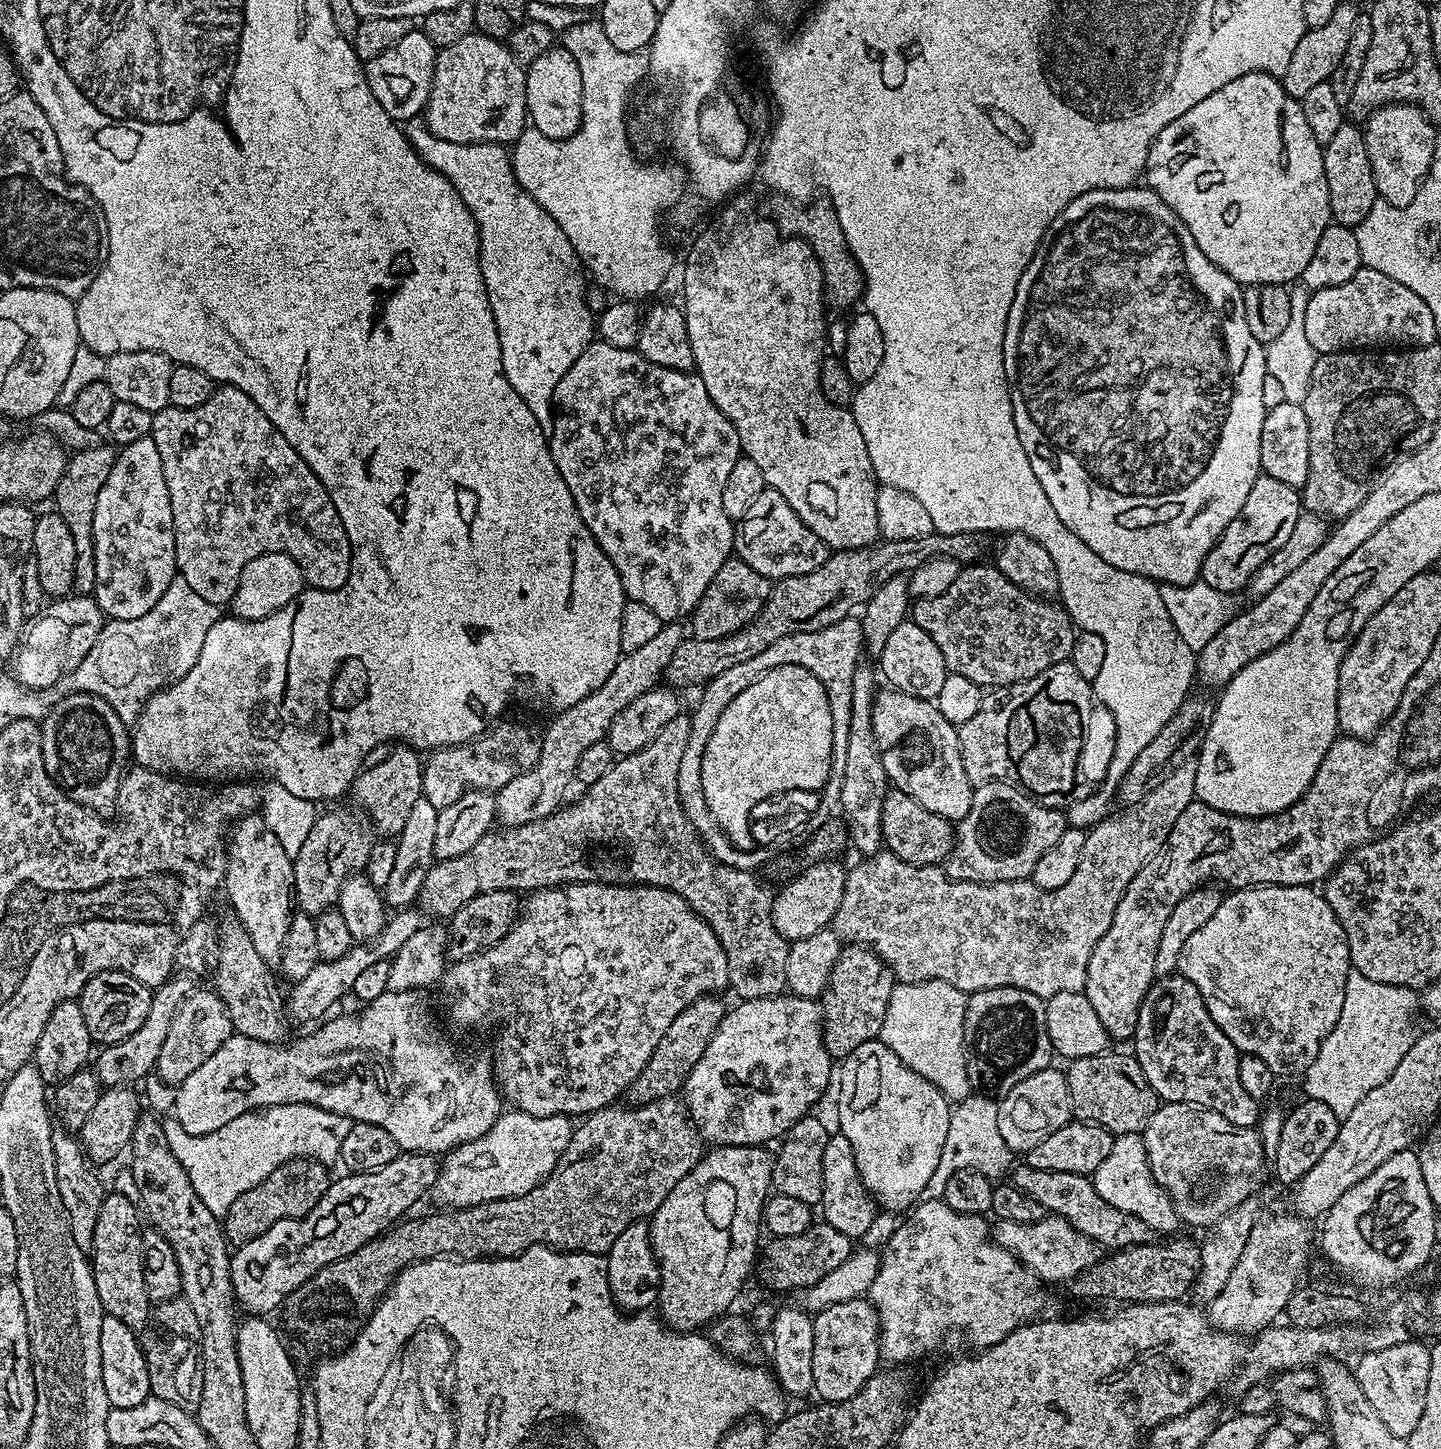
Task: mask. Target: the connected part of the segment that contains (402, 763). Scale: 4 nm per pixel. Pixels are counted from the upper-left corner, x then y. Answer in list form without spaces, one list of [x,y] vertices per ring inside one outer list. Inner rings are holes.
[[[396,746],[389,751],[386,759],[378,762],[378,766],[361,771],[352,782],[350,796],[356,799],[355,807],[367,817],[381,837],[396,838],[404,831],[406,822],[410,822],[414,802],[418,802],[425,792],[426,773],[421,753],[411,746]]]

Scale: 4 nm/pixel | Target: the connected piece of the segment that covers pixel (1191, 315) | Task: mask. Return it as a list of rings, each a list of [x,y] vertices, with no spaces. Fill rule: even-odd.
[[[1140,187],[1090,190],[1074,198],[1074,202],[1050,222],[1039,250],[1018,282],[1014,302],[1010,302],[1004,335],[1004,369],[1022,450],[1026,450],[1030,467],[1038,482],[1042,482],[1042,490],[1046,490],[1054,514],[1058,514],[1067,528],[1078,534],[1102,562],[1110,562],[1110,566],[1118,570],[1145,576],[1160,584],[1186,586],[1200,580],[1206,554],[1210,554],[1226,526],[1238,518],[1238,510],[1242,510],[1250,486],[1262,475],[1260,443],[1266,411],[1262,402],[1262,382],[1268,374],[1266,348],[1250,334],[1250,326],[1246,326],[1241,281],[1223,272],[1220,269],[1223,267],[1207,252],[1198,250],[1194,234],[1190,234],[1173,205],[1167,204],[1159,191]]]

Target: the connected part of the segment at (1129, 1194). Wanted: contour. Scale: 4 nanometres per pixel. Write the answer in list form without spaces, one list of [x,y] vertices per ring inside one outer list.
[[[1131,1132],[1130,1134],[1116,1136],[1110,1146],[1110,1154],[1106,1154],[1102,1166],[1098,1166],[1098,1170],[1092,1173],[1090,1179],[1094,1190],[1098,1190],[1098,1195],[1106,1202],[1110,1202],[1110,1206],[1114,1206],[1118,1210],[1126,1210],[1126,1214],[1134,1214],[1134,1218],[1140,1218],[1142,1222],[1146,1222],[1146,1226],[1152,1229],[1153,1233],[1168,1232],[1164,1234],[1172,1234],[1175,1233],[1172,1231],[1176,1227],[1181,1227],[1182,1221],[1180,1215],[1174,1210],[1172,1199],[1165,1194],[1162,1186],[1156,1184],[1152,1178],[1152,1171],[1148,1169],[1148,1155],[1141,1133]]]

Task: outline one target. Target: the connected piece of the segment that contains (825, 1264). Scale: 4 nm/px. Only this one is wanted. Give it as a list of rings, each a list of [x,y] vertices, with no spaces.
[[[814,1222],[802,1230],[802,1234],[777,1236],[769,1241],[768,1249],[766,1244],[762,1252],[764,1280],[776,1292],[795,1293],[814,1286],[814,1282],[819,1282],[826,1274],[830,1274],[830,1270],[838,1270],[838,1266],[842,1266],[842,1262],[846,1262],[854,1250],[853,1237],[842,1234],[842,1230],[834,1230],[834,1226],[823,1222]]]

